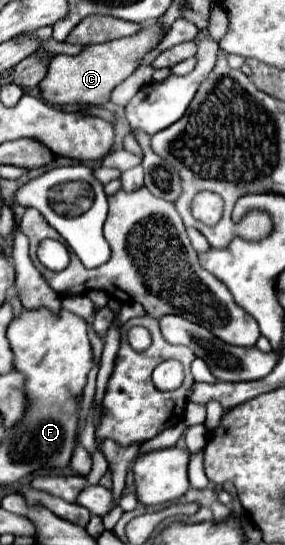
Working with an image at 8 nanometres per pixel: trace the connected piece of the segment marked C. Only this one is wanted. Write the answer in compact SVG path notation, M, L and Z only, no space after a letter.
M144 24L134 36L118 38L112 42L92 44L84 48L78 56L64 56L58 54L52 58L48 74L40 82L40 94L46 102L56 106L66 104L88 104L88 106L102 106L110 100L112 90L124 82L142 62L142 58L156 48L156 44L162 40L162 30L158 24Z

